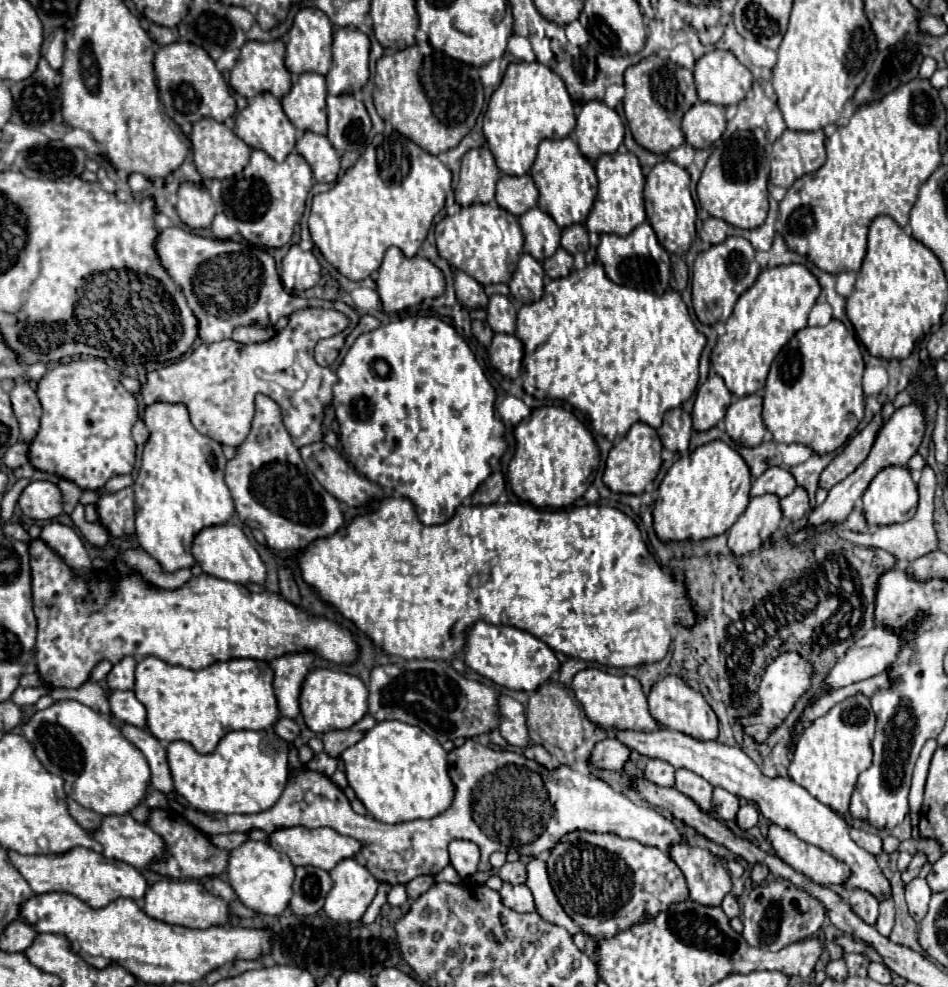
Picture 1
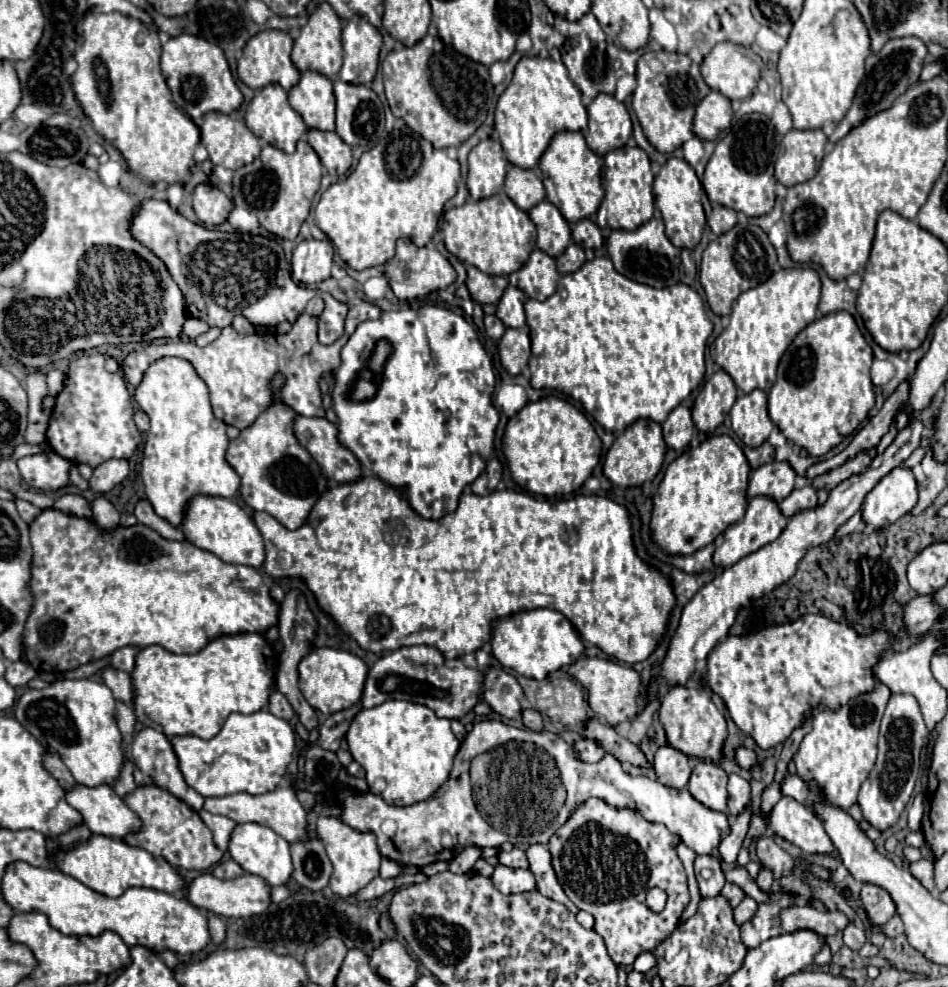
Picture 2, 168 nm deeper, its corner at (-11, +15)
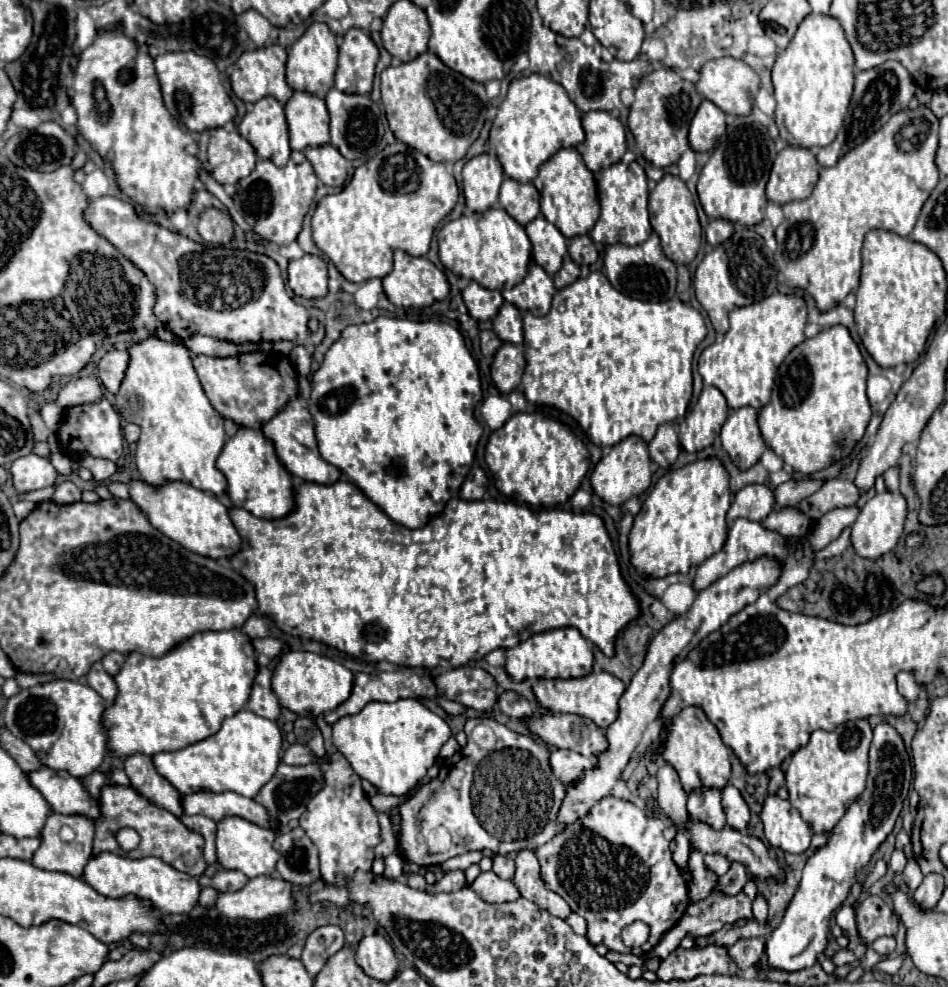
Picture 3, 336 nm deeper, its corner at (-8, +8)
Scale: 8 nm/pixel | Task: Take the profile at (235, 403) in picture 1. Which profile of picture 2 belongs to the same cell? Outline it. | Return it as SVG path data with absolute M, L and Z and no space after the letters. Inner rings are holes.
M362 301L354 307L350 307L350 311L346 315L344 335L338 339L340 343L334 343L334 345L322 345L318 341L318 337L316 337L318 319L304 313L298 317L298 321L294 323L294 327L288 335L266 333L266 335L246 335L244 337L244 335L238 335L232 327L224 327L222 335L216 341L208 343L206 347L198 347L194 341L148 345L138 351L130 351L126 355L126 359L122 361L122 371L124 371L126 383L136 387L142 381L142 373L146 371L146 367L152 361L156 361L160 357L168 357L168 355L188 359L210 389L210 401L212 401L214 415L218 419L222 419L224 423L234 425L238 429L250 427L256 421L256 417L274 403L276 397L282 403L286 401L286 405L300 415L324 417L318 379L326 371L334 371L340 365L340 349L348 341L348 337L354 333L354 329L366 319L376 319L380 313L382 311L374 303L368 303L368 301ZM276 373L282 373L286 379L284 385L278 389L278 393L274 393L272 385L270 385L270 381L274 379Z

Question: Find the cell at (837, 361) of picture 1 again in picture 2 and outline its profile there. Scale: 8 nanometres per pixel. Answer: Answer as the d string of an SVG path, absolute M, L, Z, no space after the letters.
M828 313L812 321L794 337L780 359L776 385L768 393L772 423L810 457L826 455L852 435L874 407L870 365L872 349L850 313Z

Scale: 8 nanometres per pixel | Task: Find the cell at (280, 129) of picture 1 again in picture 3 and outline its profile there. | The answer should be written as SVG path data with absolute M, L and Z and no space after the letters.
M265 96L251 106L251 112L239 124L239 132L261 158L279 166L287 164L291 154L287 120L283 106L273 96Z

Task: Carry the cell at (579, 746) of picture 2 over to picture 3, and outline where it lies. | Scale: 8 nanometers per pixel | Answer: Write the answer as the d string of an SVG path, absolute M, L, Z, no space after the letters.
M555 750L551 754L551 770L559 780L577 780L593 764L589 758L571 750Z

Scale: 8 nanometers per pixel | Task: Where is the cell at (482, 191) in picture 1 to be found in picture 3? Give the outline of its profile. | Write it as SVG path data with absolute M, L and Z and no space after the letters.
M493 150L471 158L463 166L463 194L467 208L473 212L485 212L495 206L501 182L503 168Z

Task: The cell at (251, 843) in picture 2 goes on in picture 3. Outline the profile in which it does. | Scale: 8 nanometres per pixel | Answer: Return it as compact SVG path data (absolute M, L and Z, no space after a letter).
M239 816L223 818L217 824L217 860L227 870L239 870L247 878L255 876L271 876L275 872L279 852L273 848L275 832L265 830L253 822L247 822Z

